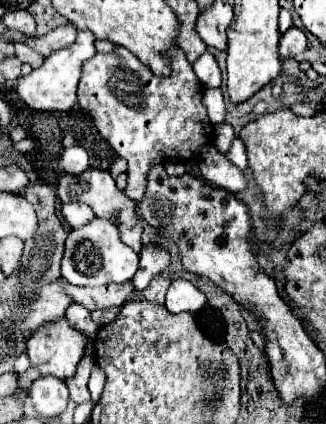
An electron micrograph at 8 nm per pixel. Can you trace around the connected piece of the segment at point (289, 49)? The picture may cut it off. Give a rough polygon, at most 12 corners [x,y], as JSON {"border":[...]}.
{"border":[[290,27],[280,37],[280,55],[296,57],[306,49],[306,33]]}

